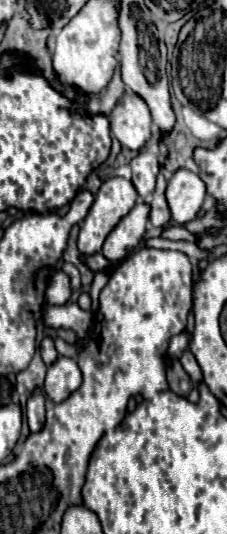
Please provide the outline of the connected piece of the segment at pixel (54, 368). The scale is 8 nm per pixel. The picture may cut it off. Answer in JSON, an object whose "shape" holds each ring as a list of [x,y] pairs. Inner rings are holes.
{"shape":[[[58,357],[56,363],[48,367],[44,389],[48,399],[60,403],[80,387],[80,381],[82,381],[82,373],[78,369],[78,363],[72,357]]]}

